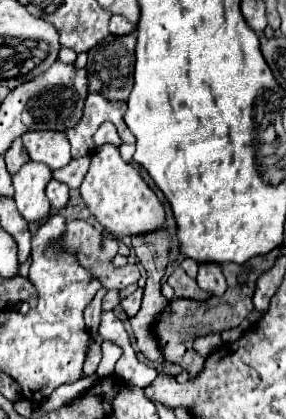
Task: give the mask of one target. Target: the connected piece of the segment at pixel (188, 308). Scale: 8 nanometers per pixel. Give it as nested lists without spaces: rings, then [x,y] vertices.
[[[225,266],[225,278],[227,278],[227,292],[223,296],[211,296],[207,300],[189,300],[189,298],[175,298],[171,300],[165,310],[157,316],[153,322],[153,334],[159,344],[159,350],[167,362],[181,364],[183,368],[189,370],[191,378],[203,368],[203,358],[197,354],[193,348],[195,338],[205,336],[205,334],[221,334],[229,328],[239,326],[251,312],[253,312],[253,290],[255,290],[255,278],[257,274],[249,274],[245,284],[239,286],[235,284],[235,276],[229,274],[231,266]]]

